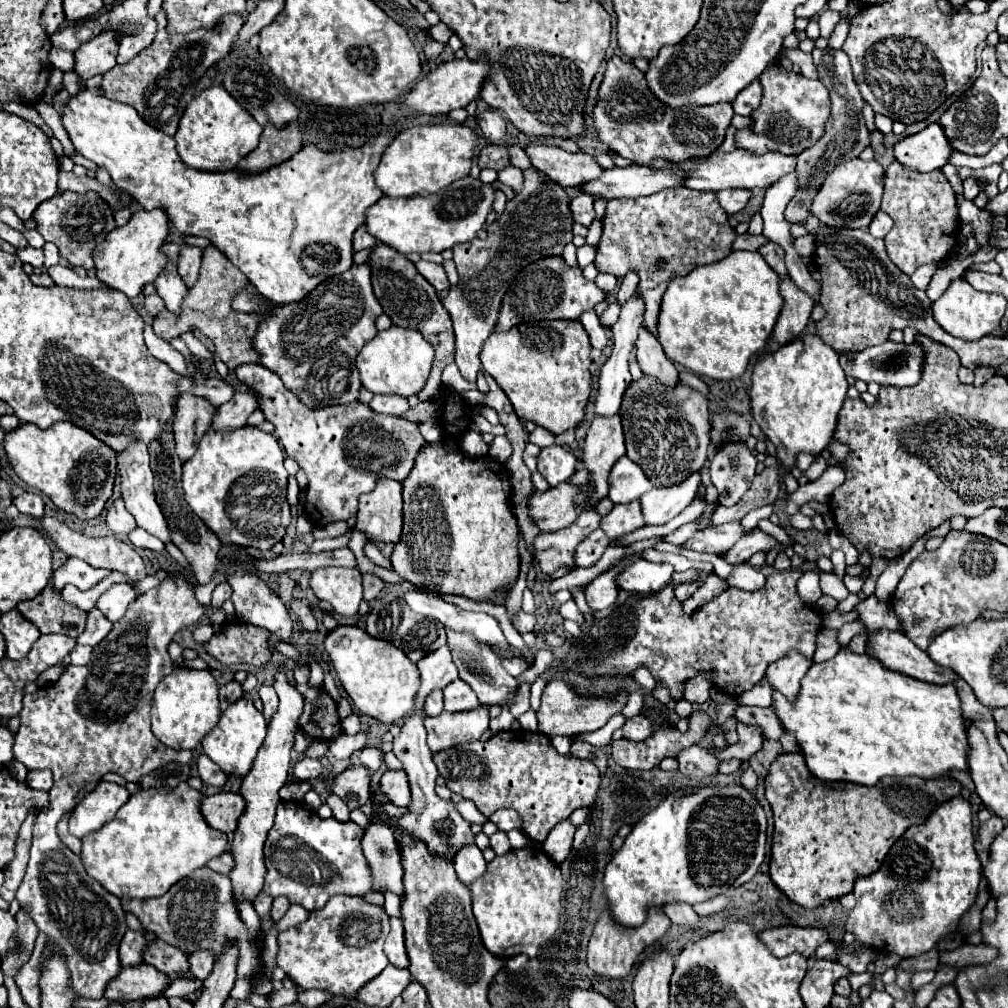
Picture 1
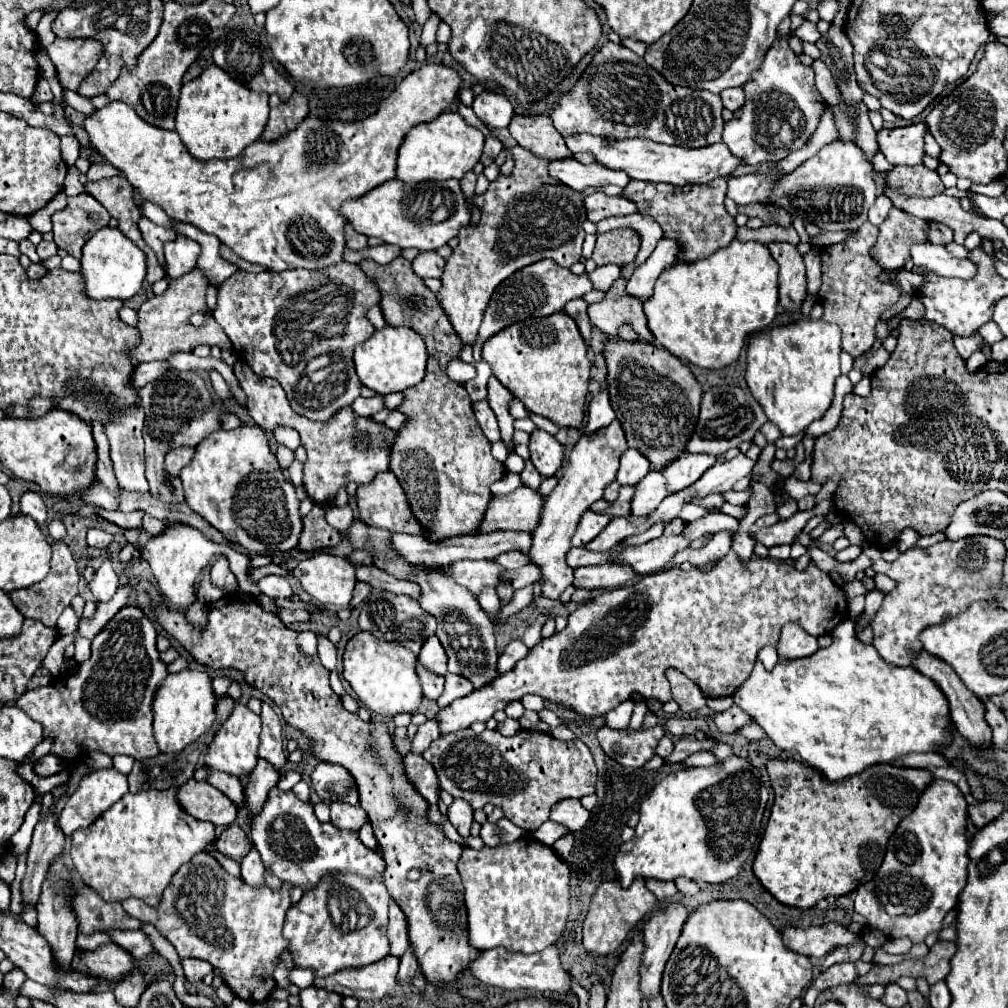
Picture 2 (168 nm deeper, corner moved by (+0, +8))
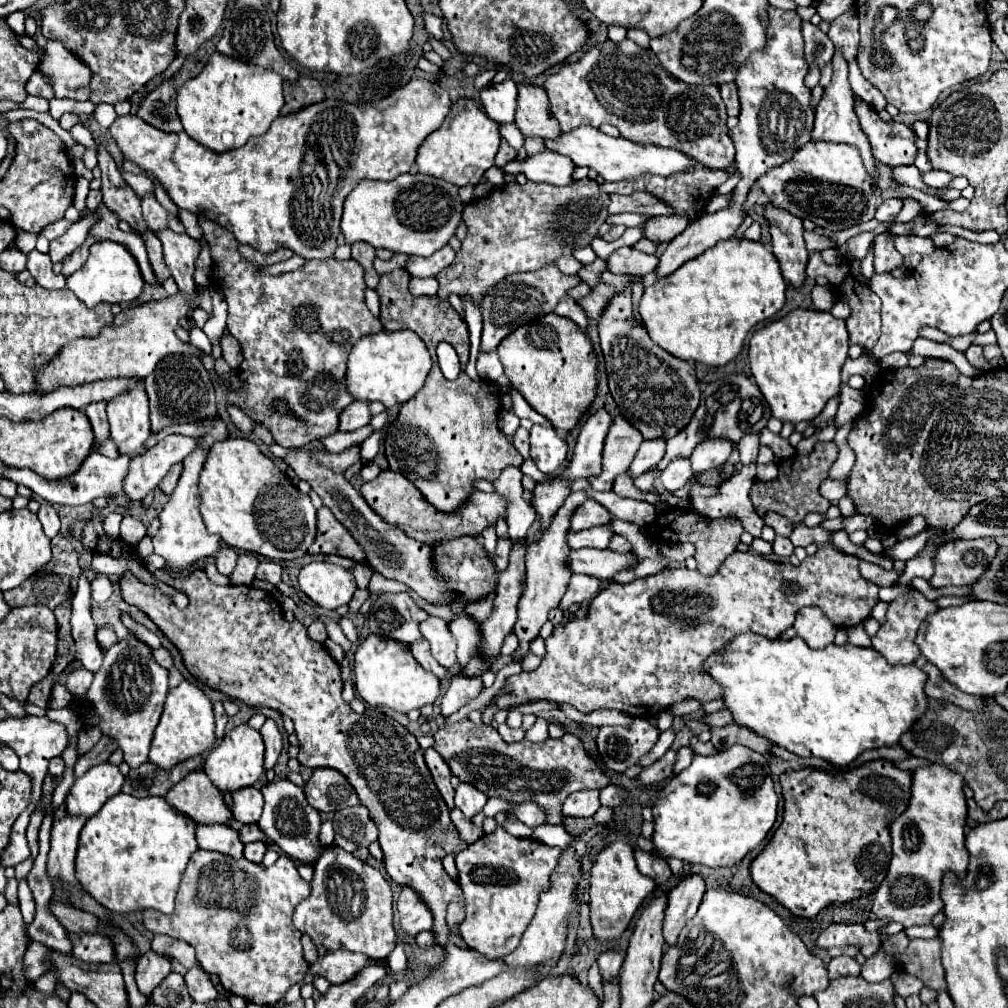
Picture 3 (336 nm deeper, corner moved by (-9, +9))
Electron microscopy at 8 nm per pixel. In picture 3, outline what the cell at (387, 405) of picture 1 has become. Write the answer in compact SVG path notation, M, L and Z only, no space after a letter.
M354 402L350 404L342 414L340 414L340 428L342 432L352 432L352 430L358 430L362 426L366 426L370 422L372 414L370 414L370 408L366 402Z

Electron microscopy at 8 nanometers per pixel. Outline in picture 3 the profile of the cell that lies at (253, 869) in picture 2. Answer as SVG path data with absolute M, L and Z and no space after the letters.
M252 842L252 844L248 844L244 848L244 858L250 860L250 862L254 862L254 864L260 864L262 858L264 858L264 854L266 854L266 850L268 850L268 846L264 842Z

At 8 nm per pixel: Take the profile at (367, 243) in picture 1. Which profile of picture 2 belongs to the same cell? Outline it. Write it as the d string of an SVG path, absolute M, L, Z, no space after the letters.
M345 225L343 233L345 233L345 247L349 247L353 251L361 251L367 247L367 237L359 235L351 225Z

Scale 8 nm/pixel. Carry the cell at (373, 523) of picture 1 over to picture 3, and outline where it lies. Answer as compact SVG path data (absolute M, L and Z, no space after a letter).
M382 470L378 478L364 482L360 492L364 500L368 502L368 506L380 518L384 518L388 524L404 530L408 536L422 540L426 544L434 544L440 540L452 540L460 536L480 536L482 530L486 530L488 526L496 526L498 518L500 516L506 518L506 512L508 512L508 500L504 496L496 492L484 494L476 490L476 494L472 494L472 500L468 500L468 504L464 504L460 512L442 514L436 508L432 508L432 504L428 504L424 496L420 496L420 490L410 480L406 480L400 472L394 472L394 470Z

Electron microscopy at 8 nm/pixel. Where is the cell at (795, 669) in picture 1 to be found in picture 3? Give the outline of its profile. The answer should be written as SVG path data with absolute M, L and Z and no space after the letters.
M802 608L796 616L794 630L810 648L826 648L836 636L836 628L820 608Z

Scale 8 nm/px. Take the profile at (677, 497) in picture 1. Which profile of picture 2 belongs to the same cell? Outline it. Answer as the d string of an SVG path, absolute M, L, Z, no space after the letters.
M683 453L683 457L679 457L679 461L673 461L663 471L669 491L677 493L679 489L685 489L685 487L693 485L713 465L715 465L715 457L711 457L711 455Z

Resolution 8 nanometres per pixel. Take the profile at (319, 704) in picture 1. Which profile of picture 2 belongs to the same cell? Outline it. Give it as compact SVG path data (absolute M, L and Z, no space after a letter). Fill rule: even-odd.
M243 591L225 593L219 601L211 603L207 609L207 627L193 627L185 619L185 611L181 611L175 605L169 603L149 603L157 623L175 637L185 651L201 665L211 669L237 669L243 671L245 683L273 699L273 703L281 709L281 715L289 727L299 729L307 739L311 739L311 755L319 761L337 763L345 767L357 783L359 789L359 805L365 809L369 823L373 827L375 839L379 843L379 851L385 859L385 871L383 881L387 885L387 891L391 897L399 903L403 913L409 921L409 939L411 947L415 949L417 961L421 965L423 975L435 983L441 985L445 981L453 981L465 965L475 961L479 957L479 951L473 949L467 941L467 911L465 911L465 899L463 899L463 883L457 871L457 859L461 857L463 847L459 843L453 843L445 837L443 829L427 819L429 803L415 793L415 785L407 781L407 773L403 773L403 755L395 749L393 739L387 731L385 723L375 721L361 721L355 713L349 713L343 709L339 697L333 693L329 685L329 671L321 665L319 657L305 655L297 647L297 631L291 627L285 627L279 617L273 613L267 613L261 609L259 601ZM409 869L421 869L421 877L417 881L409 881L407 873Z

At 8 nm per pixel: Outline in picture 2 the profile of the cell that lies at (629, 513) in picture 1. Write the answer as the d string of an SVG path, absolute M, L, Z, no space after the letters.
M659 471L647 473L643 481L637 483L635 497L631 501L631 515L649 515L657 509L657 505L667 497L667 481Z

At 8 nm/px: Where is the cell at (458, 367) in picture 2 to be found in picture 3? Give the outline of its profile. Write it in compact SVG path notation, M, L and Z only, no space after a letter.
M480 352L478 354L478 362L476 362L476 370L480 374L482 380L498 380L502 376L502 364L498 360L498 354L496 352Z

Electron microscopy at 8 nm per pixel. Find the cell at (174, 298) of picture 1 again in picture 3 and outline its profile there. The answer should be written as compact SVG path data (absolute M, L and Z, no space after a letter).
M144 196L142 198L142 212L144 212L144 220L146 220L150 230L160 232L160 230L168 228L170 214L160 206L160 202L154 196Z

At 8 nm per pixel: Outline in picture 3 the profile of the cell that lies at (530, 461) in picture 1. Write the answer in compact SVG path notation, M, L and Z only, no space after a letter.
M518 428L516 430L516 434L514 434L514 438L512 438L512 444L514 444L514 448L528 460L530 458L530 432L526 430L526 428Z

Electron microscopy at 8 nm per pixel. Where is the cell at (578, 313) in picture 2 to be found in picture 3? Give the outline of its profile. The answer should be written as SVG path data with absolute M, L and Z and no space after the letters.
M566 296L564 300L560 300L560 304L556 306L554 312L560 314L560 316L566 316L570 320L574 320L582 330L588 328L588 316L586 316L584 308L574 298L570 298L570 296Z

